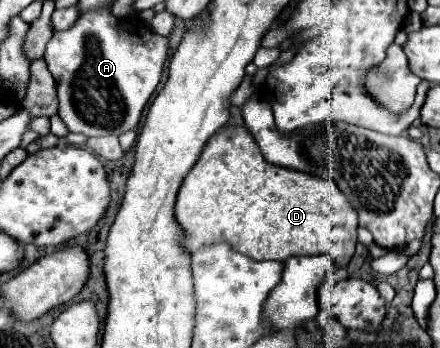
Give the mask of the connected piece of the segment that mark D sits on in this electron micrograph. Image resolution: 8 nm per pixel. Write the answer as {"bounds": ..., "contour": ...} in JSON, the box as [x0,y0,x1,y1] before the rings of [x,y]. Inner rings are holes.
{"bounds":[174,127,358,269],"contour":[[[226,127],[206,143],[200,159],[182,181],[174,217],[184,231],[182,245],[190,255],[194,255],[200,247],[210,247],[212,243],[228,243],[234,251],[248,255],[254,261],[286,261],[288,257],[302,255],[328,255],[338,269],[350,263],[356,248],[358,217],[336,183],[270,165],[264,161],[246,127]]]}

